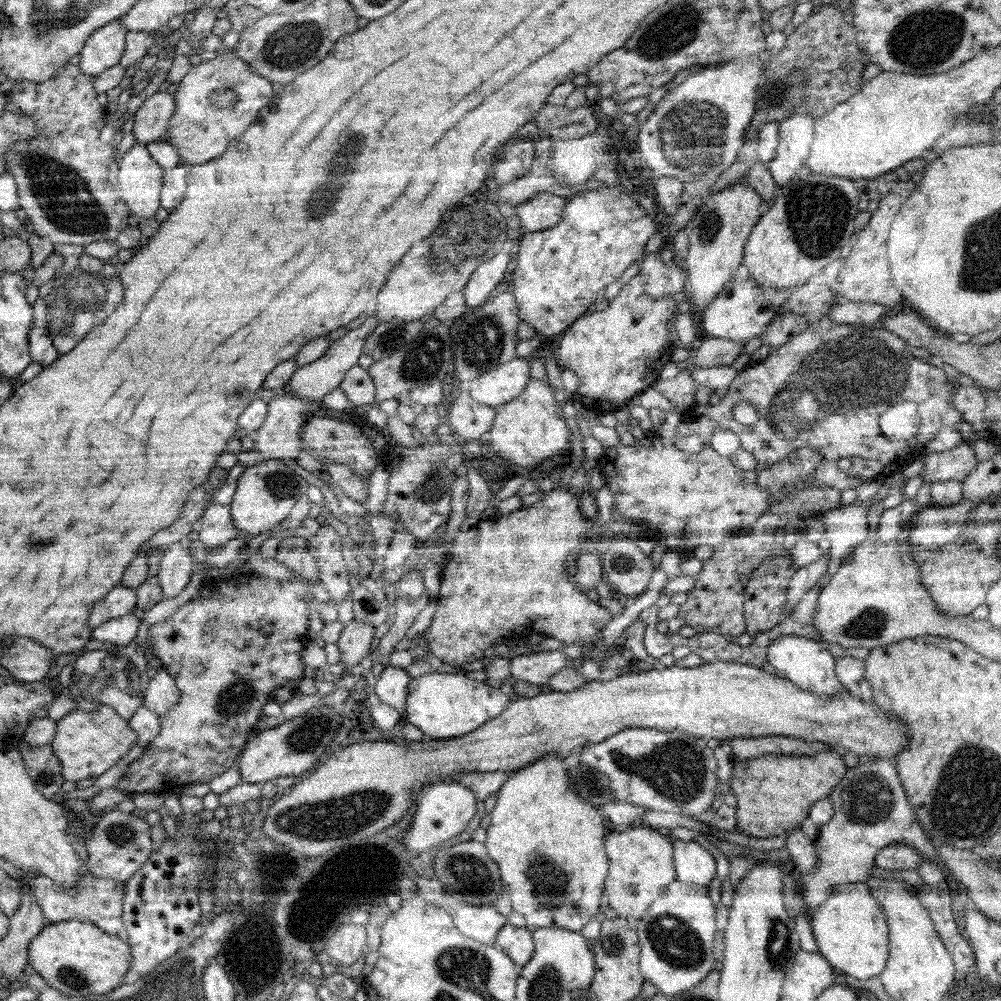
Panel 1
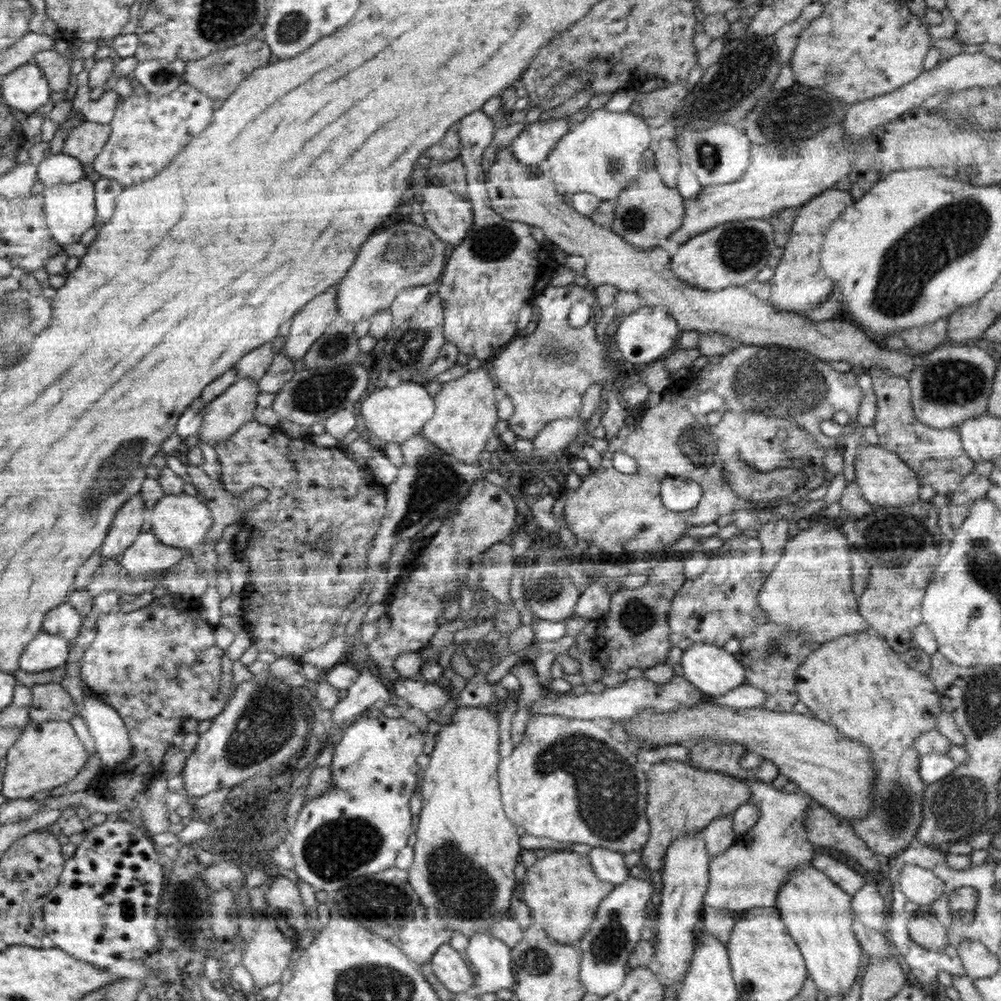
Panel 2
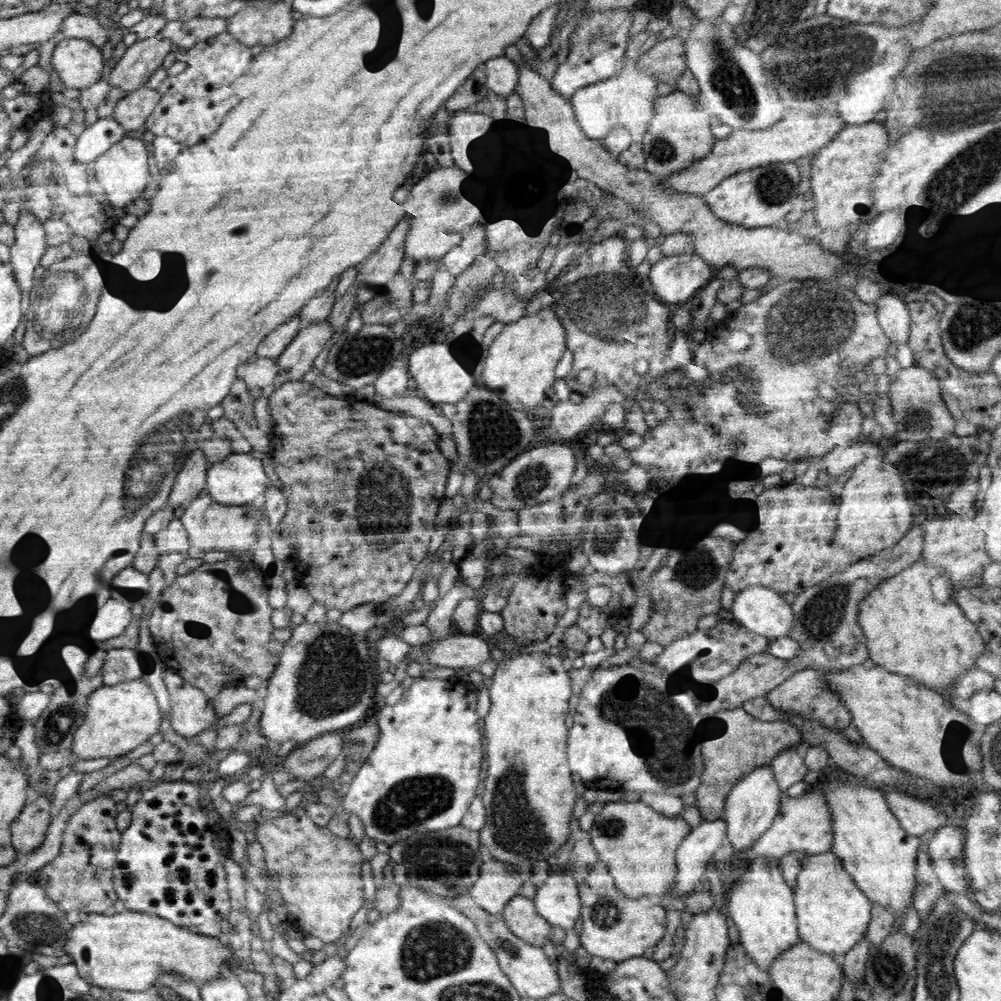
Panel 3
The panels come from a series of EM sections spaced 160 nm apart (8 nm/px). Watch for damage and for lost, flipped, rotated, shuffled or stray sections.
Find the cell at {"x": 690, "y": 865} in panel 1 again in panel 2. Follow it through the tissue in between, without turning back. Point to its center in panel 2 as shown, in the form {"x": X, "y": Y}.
{"x": 610, "y": 867}

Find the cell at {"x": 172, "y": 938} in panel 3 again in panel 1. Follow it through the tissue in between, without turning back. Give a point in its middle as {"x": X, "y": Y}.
{"x": 78, "y": 958}

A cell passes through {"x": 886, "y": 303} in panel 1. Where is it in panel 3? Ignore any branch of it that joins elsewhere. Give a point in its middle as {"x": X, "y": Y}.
{"x": 841, "y": 177}

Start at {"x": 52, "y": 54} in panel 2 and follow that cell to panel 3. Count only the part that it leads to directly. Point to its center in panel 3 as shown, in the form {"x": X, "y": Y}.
{"x": 79, "y": 26}

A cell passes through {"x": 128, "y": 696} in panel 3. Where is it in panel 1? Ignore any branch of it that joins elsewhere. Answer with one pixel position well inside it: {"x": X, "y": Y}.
{"x": 87, "y": 743}

